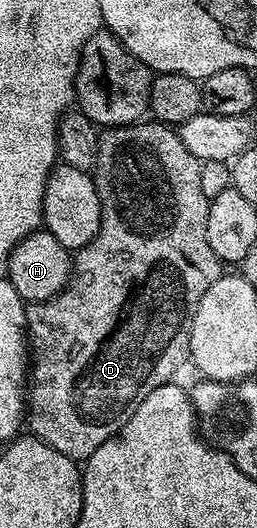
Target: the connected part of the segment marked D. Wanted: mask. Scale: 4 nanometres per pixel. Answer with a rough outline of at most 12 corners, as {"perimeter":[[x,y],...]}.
{"perimeter":[[98,137],[100,228],[26,309],[28,428],[85,462],[190,360],[202,161]]}

